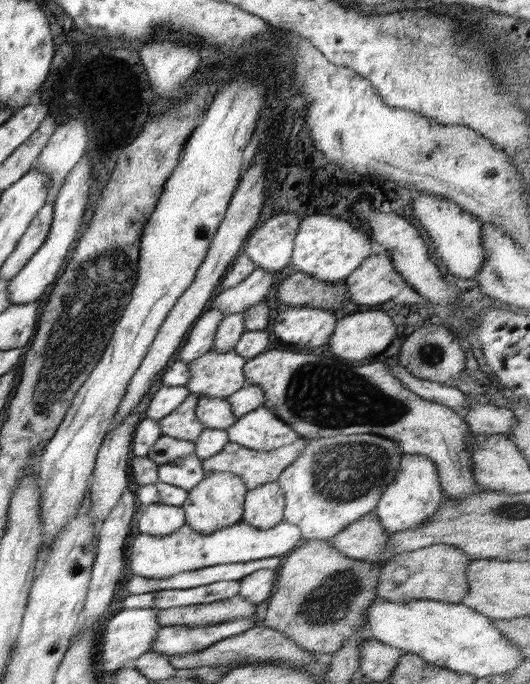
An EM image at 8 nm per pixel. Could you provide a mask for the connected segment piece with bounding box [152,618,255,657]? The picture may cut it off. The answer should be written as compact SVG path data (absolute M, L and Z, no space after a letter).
M236 620L236 622L224 622L218 626L206 626L206 628L188 628L188 626L161 626L158 629L152 651L166 656L180 656L198 652L226 640L230 636L238 636L255 624L250 620Z

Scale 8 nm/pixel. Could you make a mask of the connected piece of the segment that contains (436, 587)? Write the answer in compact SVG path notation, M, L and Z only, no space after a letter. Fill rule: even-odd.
M433 545L394 555L381 568L377 598L397 603L410 599L460 603L470 589L465 573L470 563L462 550L449 545Z

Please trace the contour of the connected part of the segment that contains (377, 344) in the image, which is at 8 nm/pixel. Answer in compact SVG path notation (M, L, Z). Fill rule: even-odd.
M380 310L339 316L328 344L332 352L346 360L362 360L384 352L396 336L394 320Z

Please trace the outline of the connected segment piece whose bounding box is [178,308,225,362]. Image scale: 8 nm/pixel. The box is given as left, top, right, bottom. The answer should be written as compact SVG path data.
M209 309L202 313L193 324L190 338L178 352L178 358L184 362L192 362L203 354L213 350L216 331L225 314L220 309Z

